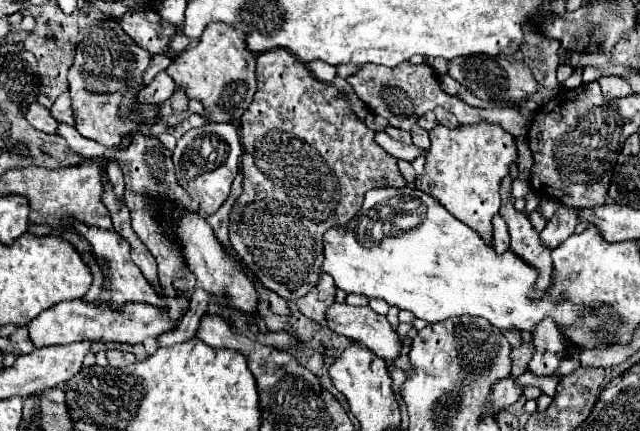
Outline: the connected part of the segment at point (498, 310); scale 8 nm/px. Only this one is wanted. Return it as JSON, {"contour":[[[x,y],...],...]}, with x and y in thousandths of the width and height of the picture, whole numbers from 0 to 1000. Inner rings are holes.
{"contour":[[[586,436],[570,450],[570,469],[558,501],[545,515],[542,529],[517,529],[505,548],[508,603],[502,626],[517,636],[527,668],[542,682],[570,682],[573,691],[598,691],[611,710],[623,710],[630,719],[645,724],[652,738],[667,747],[689,747],[705,733],[755,733],[770,756],[786,766],[808,770],[833,770],[848,738],[864,738],[877,780],[889,798],[902,798],[908,812],[942,807],[936,789],[930,789],[930,770],[961,770],[967,761],[967,742],[955,729],[955,719],[939,705],[930,715],[898,715],[883,687],[861,687],[858,668],[848,673],[845,691],[830,687],[836,677],[836,654],[842,645],[842,626],[823,613],[817,599],[802,594],[798,580],[777,589],[767,566],[761,566],[739,529],[705,501],[692,473],[686,473],[670,450],[661,450],[655,436]],[[658,524],[658,543],[648,534]]]}

